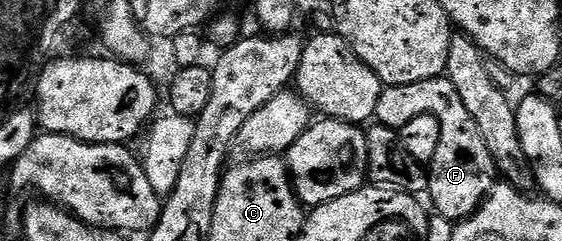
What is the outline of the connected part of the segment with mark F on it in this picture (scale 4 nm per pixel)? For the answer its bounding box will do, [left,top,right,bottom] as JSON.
[374,77,497,223]

